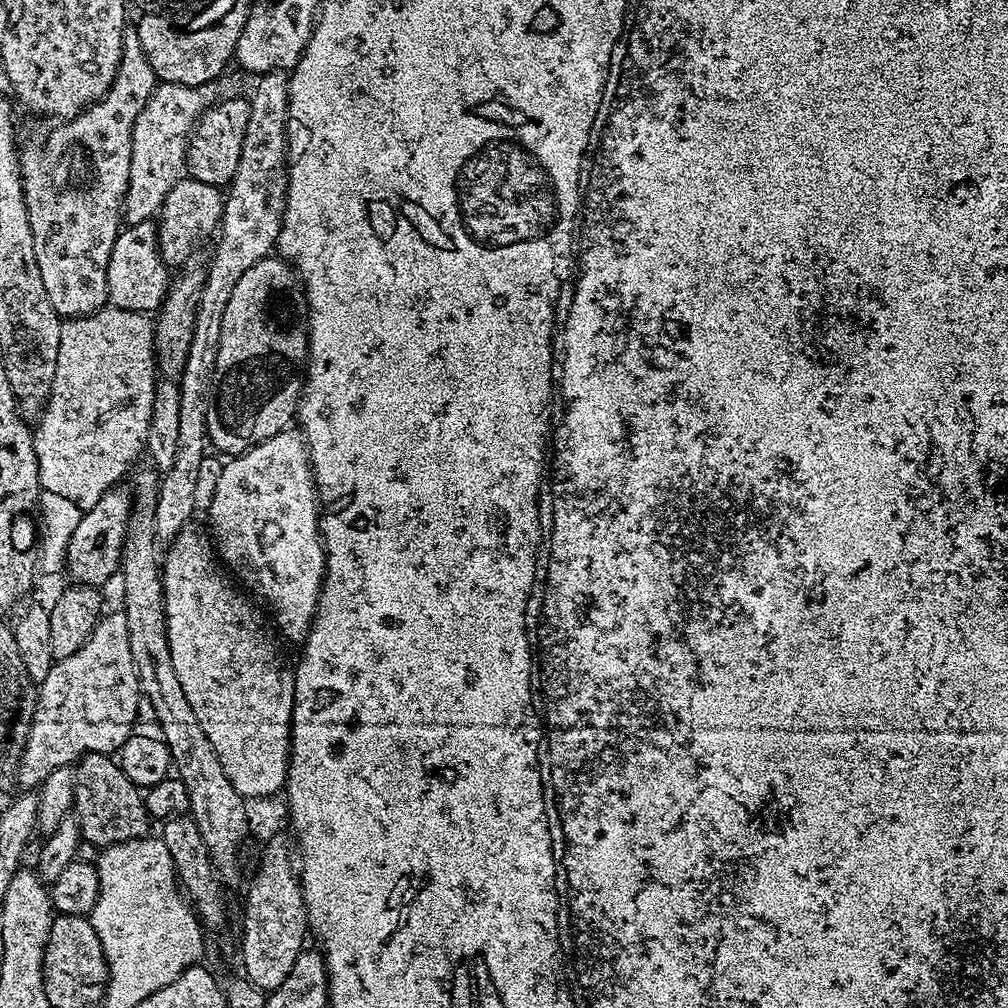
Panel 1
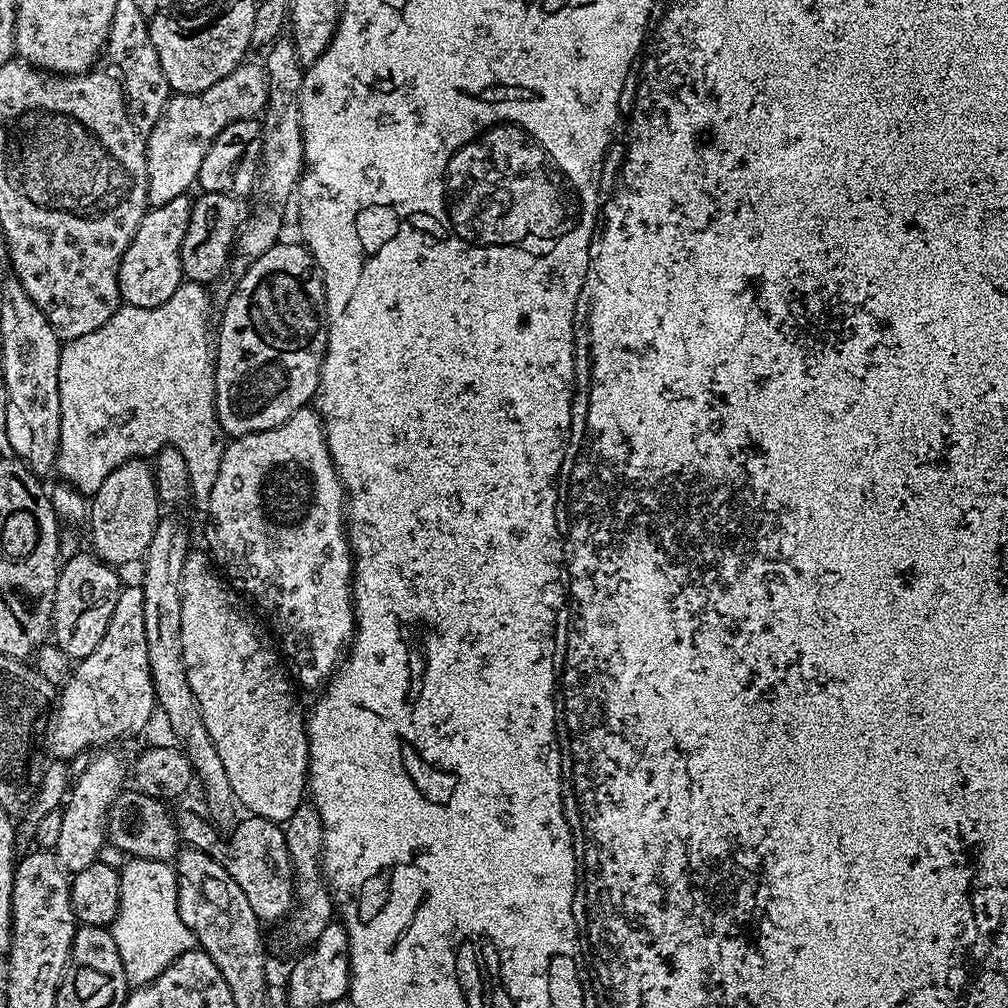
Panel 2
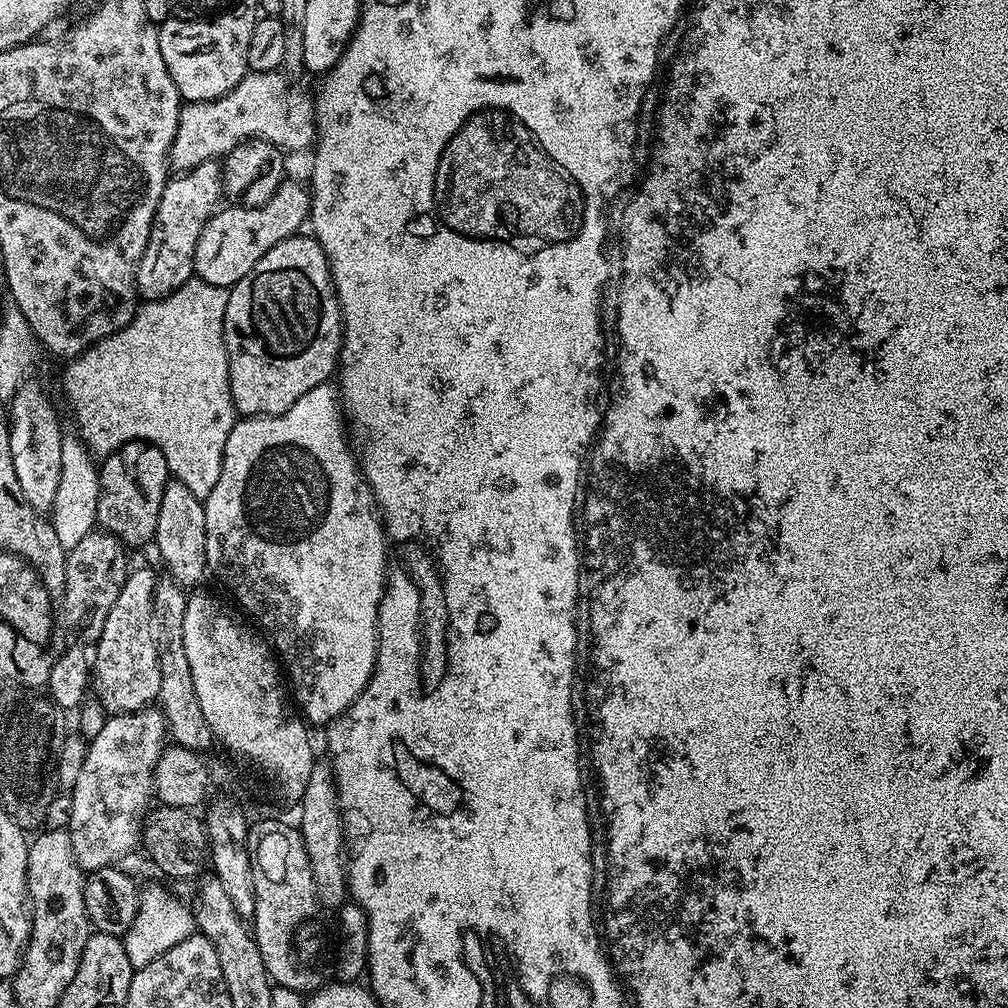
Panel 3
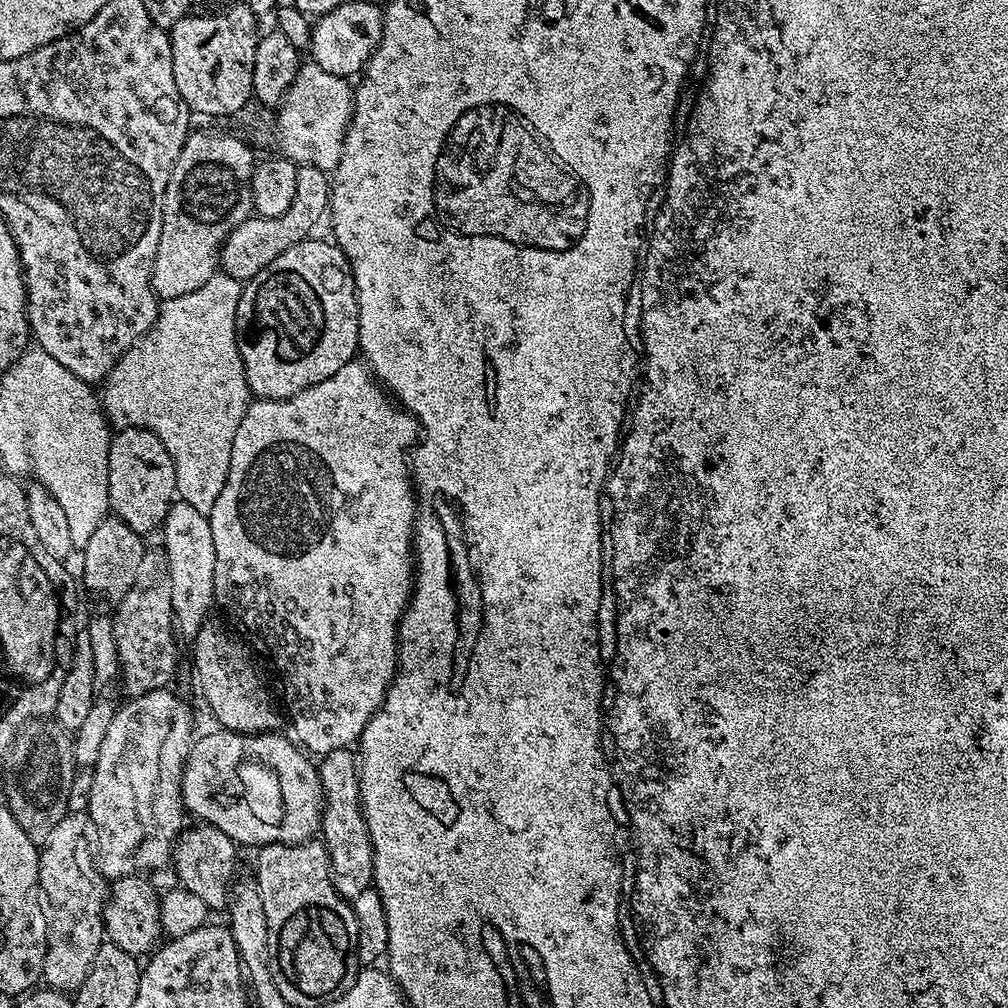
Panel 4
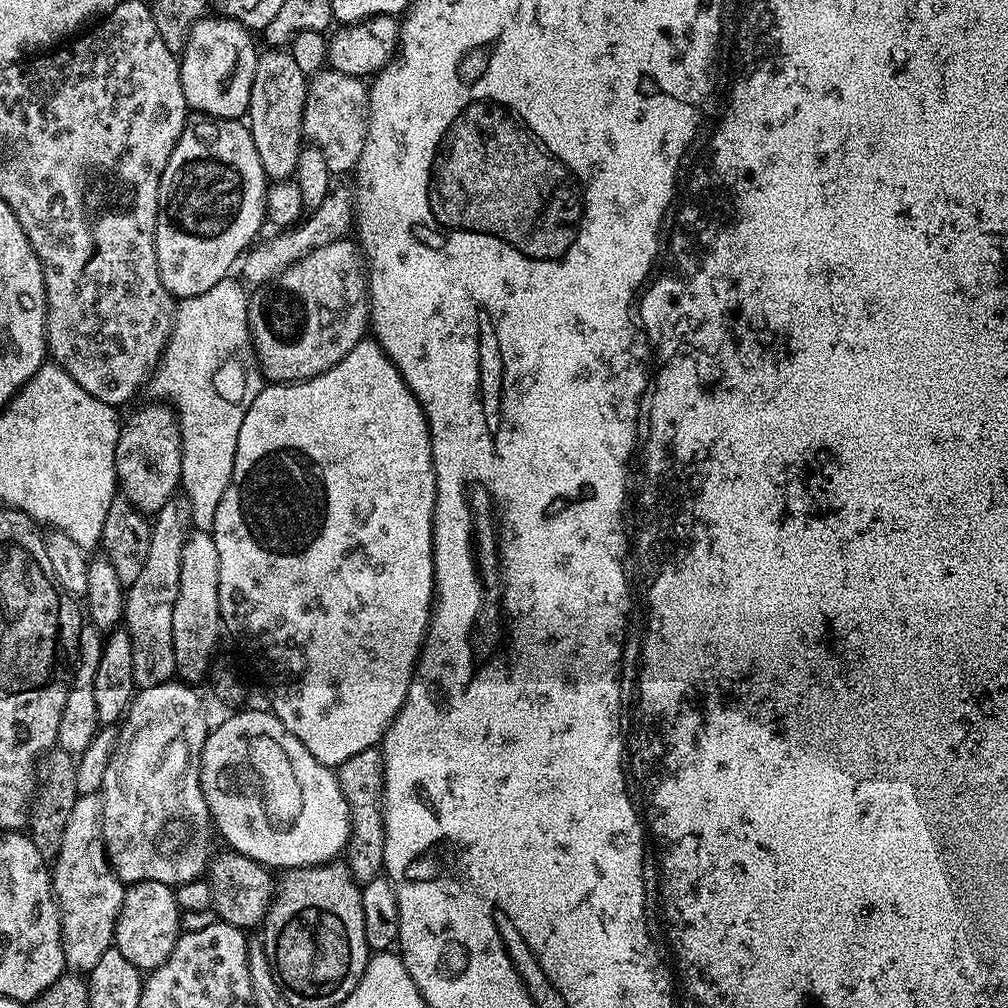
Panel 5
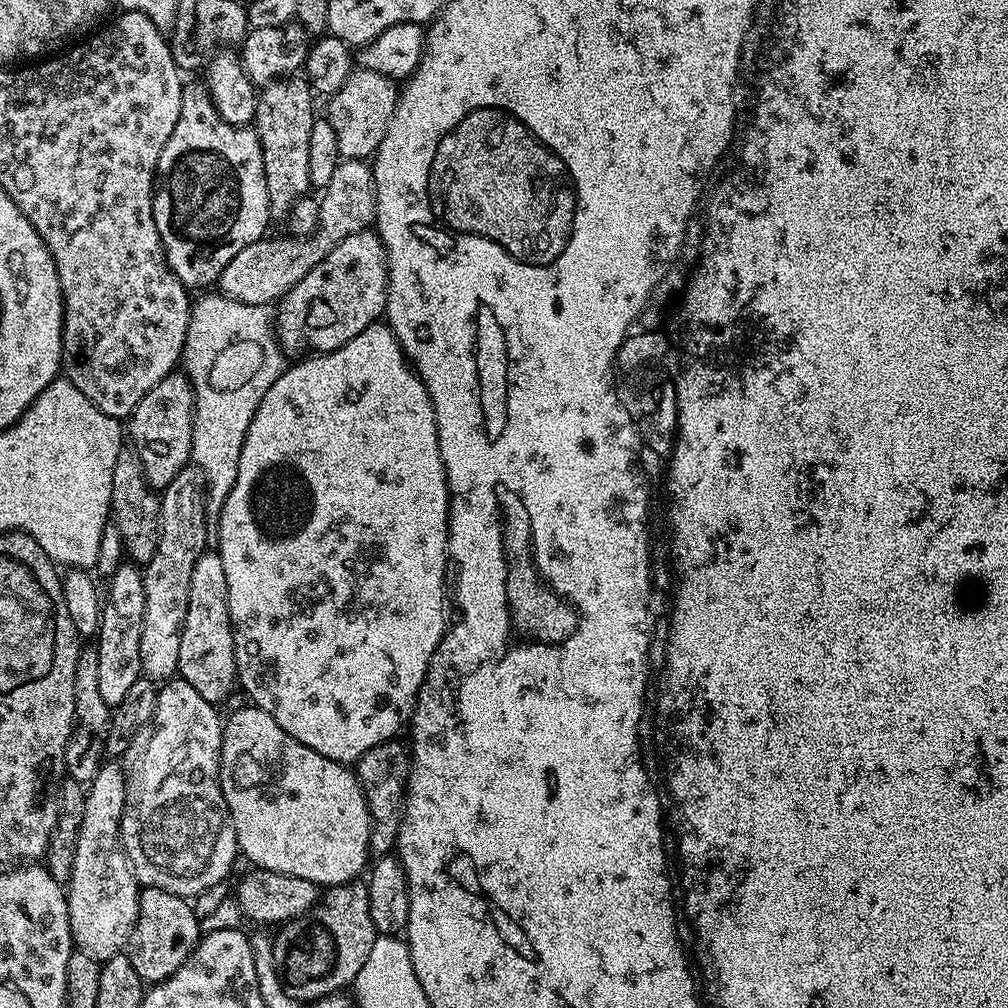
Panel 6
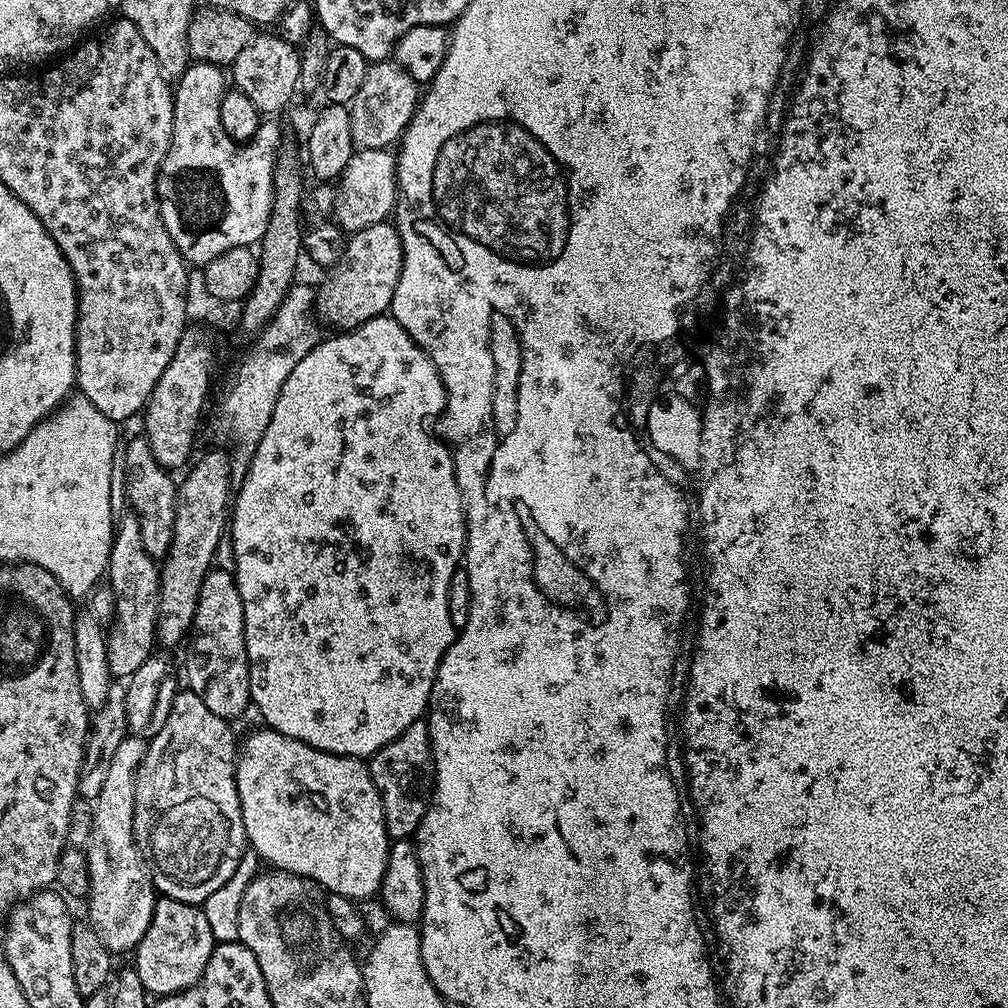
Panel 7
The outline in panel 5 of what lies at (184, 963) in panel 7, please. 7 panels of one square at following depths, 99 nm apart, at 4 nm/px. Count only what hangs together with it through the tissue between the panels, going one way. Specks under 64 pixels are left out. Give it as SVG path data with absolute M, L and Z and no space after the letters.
M138 882L125 887L124 901L122 902L122 910L116 919L116 938L114 947L120 951L122 958L126 958L126 962L130 962L135 968L141 970L151 970L162 966L162 962L166 962L166 958L170 958L170 954L174 950L174 946L178 942L181 929L182 908L176 901L173 885L163 884L162 882Z

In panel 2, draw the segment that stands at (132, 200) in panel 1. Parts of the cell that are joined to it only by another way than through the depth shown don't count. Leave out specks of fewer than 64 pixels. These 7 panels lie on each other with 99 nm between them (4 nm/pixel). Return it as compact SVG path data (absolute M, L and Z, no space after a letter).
M218 82L205 92L182 92L168 97L168 105L162 110L158 122L148 135L148 202L153 209L163 209L163 204L172 204L188 187L193 187L198 178L198 170L202 166L202 158L206 158L206 150L230 126L229 120L208 120L208 104L212 96L218 92Z

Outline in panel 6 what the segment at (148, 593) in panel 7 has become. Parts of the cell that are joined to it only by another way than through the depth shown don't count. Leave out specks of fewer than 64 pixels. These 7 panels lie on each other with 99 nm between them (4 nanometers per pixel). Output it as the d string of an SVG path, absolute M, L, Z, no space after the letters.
M123 562L117 566L116 570L114 570L112 576L107 581L107 584L108 592L106 588L106 595L103 597L102 607L100 610L100 631L95 637L94 647L96 653L98 654L98 691L102 693L102 699L104 699L106 703L117 706L121 704L123 698L125 698L126 694L129 693L130 686L132 686L134 682L138 682L142 676L140 670L140 667L142 666L142 622L144 621L144 615L146 614L146 590L144 589L144 573L139 567L137 567L135 563Z

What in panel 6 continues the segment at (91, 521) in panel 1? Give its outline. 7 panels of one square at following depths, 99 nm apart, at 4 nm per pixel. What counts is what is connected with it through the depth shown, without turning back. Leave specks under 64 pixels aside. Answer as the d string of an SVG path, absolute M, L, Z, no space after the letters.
M173 370L138 406L132 411L132 415L126 424L126 432L132 435L131 447L135 448L138 458L142 462L144 477L153 489L163 490L167 484L174 482L174 474L182 470L190 462L192 455L192 414L194 411L194 397L192 394L192 384L188 381L187 375L183 371Z

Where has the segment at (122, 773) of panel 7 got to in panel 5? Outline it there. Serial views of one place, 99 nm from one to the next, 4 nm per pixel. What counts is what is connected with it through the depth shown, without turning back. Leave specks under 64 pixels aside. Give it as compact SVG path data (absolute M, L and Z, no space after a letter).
M97 793L77 795L62 846L51 865L52 891L60 905L60 937L65 965L79 974L91 973L98 958L113 947L116 938L116 919L124 901L124 881L117 878L108 863L102 834L103 798Z

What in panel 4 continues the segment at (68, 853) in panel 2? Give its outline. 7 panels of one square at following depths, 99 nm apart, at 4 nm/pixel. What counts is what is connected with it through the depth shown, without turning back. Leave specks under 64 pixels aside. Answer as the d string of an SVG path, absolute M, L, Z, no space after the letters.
M169 690L147 692L121 703L114 714L114 722L106 726L102 744L90 771L93 781L88 794L86 815L96 831L96 860L94 867L109 881L123 876L143 873L144 868L160 868L172 858L172 846L185 827L186 809L180 796L180 775L194 743L192 716L183 702Z

